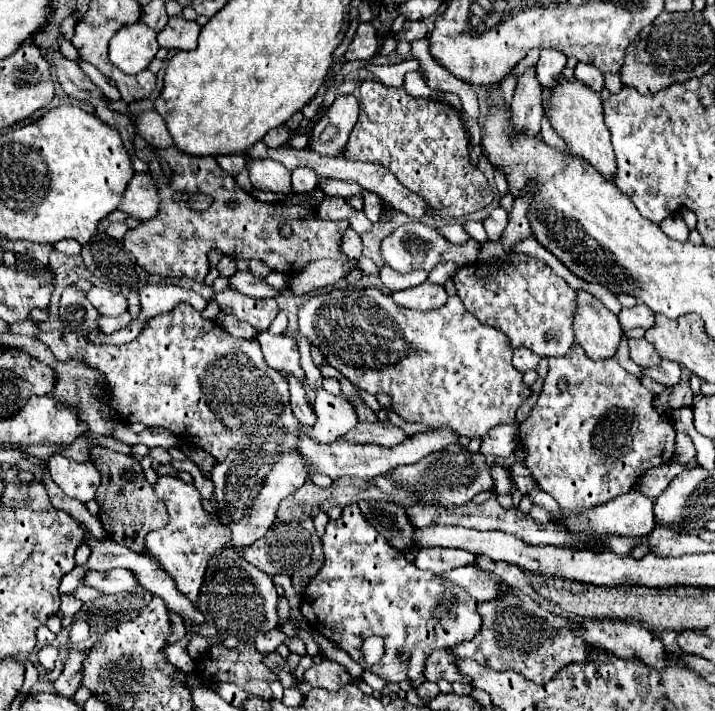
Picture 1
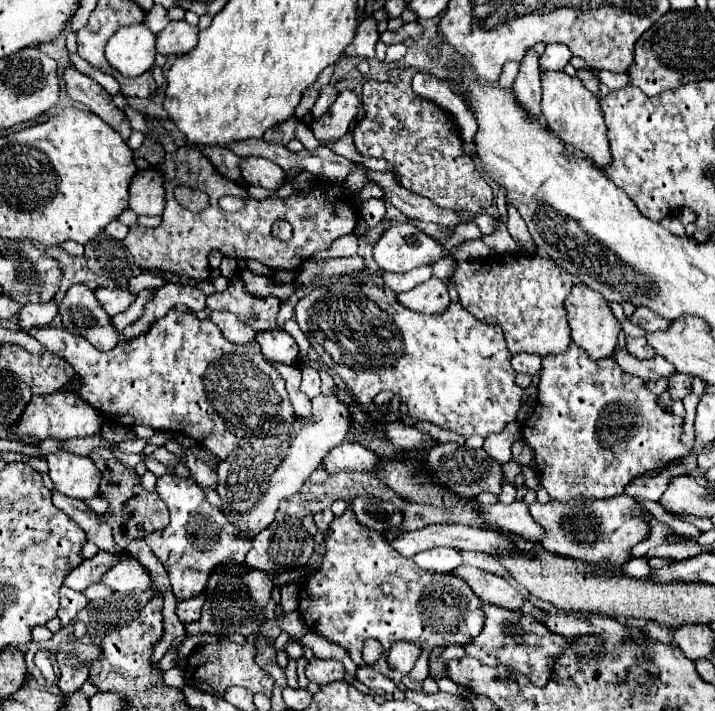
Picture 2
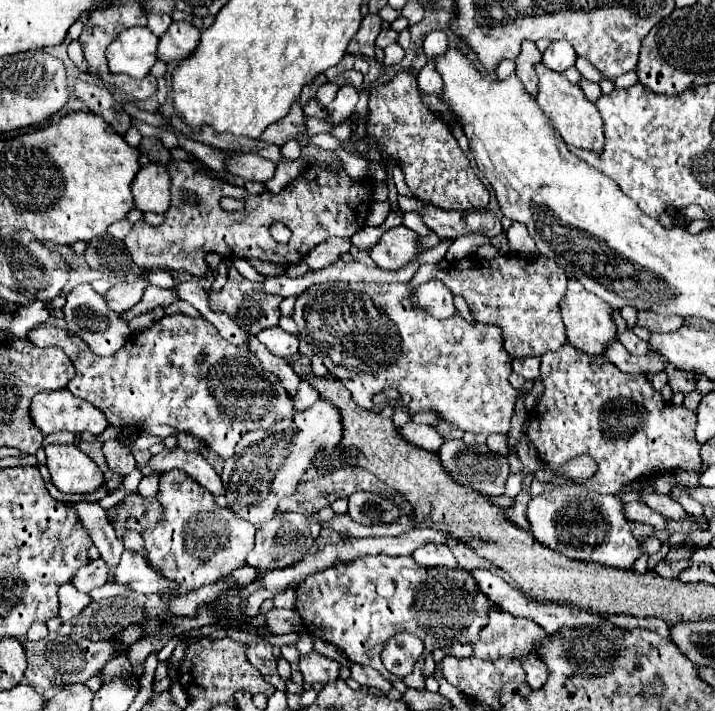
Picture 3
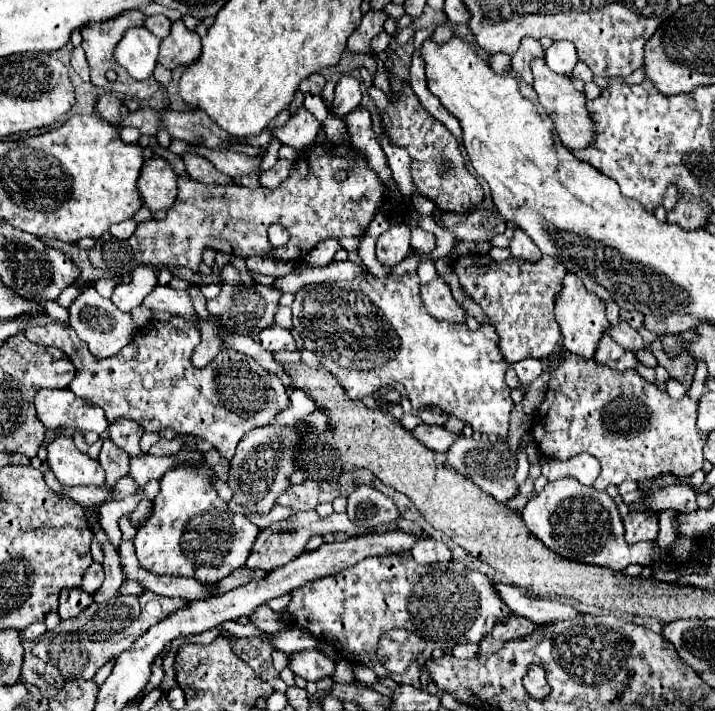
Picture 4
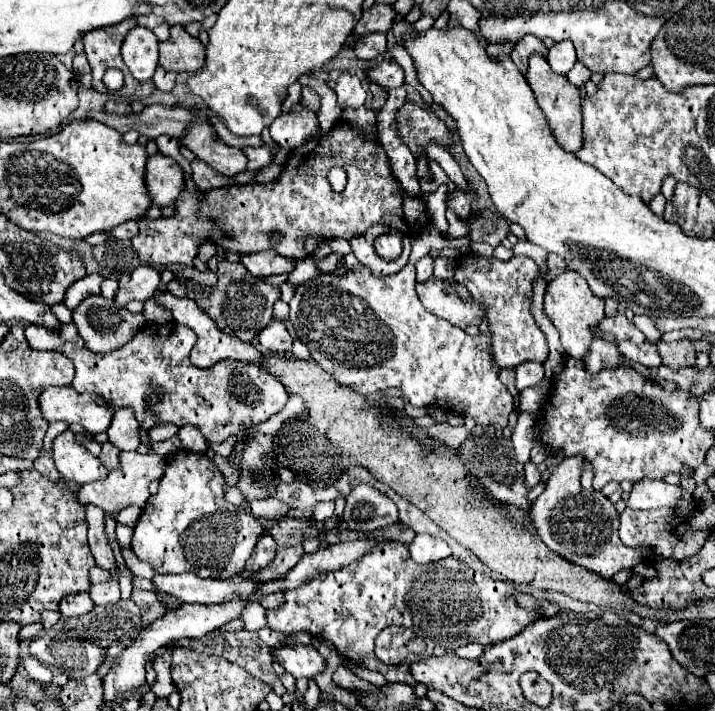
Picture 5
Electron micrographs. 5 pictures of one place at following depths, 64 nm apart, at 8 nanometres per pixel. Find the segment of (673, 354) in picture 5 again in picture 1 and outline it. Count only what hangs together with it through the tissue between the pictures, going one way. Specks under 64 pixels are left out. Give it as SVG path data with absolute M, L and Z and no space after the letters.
M684 372L680 384L670 390L668 404L670 404L670 408L692 408L694 394L692 394L692 390L688 386L688 372Z

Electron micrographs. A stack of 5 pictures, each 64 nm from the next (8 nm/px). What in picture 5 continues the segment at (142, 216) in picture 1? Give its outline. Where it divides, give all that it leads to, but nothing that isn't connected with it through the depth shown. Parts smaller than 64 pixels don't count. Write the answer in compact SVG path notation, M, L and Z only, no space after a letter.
M154 154L146 164L146 190L154 204L170 206L176 202L180 188L184 186L182 168L174 158Z

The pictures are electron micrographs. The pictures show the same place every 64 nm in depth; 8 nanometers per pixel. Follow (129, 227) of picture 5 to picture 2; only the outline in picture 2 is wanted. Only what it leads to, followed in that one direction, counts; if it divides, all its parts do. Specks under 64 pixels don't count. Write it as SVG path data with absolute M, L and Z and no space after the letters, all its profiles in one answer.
M112 220L112 222L106 226L106 234L112 236L112 238L116 238L116 240L124 240L126 232L128 232L128 226L124 226L124 224L118 222L118 220Z

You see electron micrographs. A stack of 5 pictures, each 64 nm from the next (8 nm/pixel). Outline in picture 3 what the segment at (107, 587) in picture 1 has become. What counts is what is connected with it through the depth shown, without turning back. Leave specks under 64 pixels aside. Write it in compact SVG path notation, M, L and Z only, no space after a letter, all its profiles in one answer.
M124 550L120 564L112 568L112 576L116 584L128 586L130 590L140 592L140 594L154 594L160 590L174 592L176 588L172 580L160 578L136 552L130 552L130 550Z

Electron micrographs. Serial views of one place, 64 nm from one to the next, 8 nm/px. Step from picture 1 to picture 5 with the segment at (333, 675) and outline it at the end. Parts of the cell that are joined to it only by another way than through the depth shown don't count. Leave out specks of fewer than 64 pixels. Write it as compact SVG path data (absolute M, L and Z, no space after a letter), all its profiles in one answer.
M290 644L290 646L280 646L272 650L274 658L280 660L280 664L290 672L294 678L316 678L326 670L326 660L318 654L314 646L304 646L304 644Z

